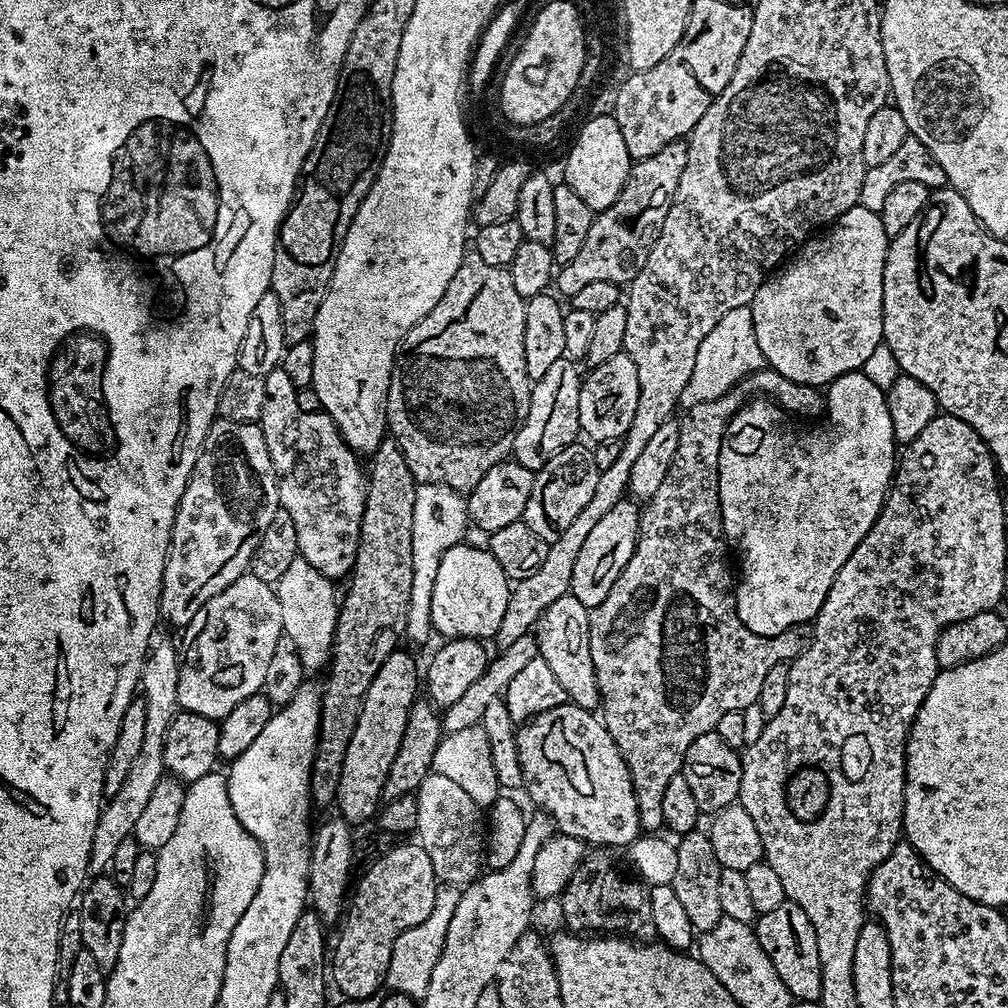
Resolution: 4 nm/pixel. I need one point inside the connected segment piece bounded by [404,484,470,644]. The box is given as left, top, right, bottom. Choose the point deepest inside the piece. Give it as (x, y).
(440, 514)

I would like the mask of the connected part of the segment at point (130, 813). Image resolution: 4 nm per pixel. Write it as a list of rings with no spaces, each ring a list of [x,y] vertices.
[[[168,640],[151,645],[139,683],[142,699],[146,702],[146,734],[142,737],[142,751],[134,758],[134,762],[130,762],[130,770],[118,789],[118,794],[107,797],[106,803],[101,807],[98,826],[94,826],[94,838],[90,842],[89,873],[104,874],[109,871],[116,848],[127,836],[135,833],[138,817],[143,813],[150,794],[154,794],[154,786],[165,779],[166,730],[170,730],[170,722],[174,722],[176,713],[181,711],[178,702],[179,669],[177,645],[172,645]]]

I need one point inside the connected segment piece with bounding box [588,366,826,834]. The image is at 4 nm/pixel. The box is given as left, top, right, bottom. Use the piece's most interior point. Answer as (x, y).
(671, 657)

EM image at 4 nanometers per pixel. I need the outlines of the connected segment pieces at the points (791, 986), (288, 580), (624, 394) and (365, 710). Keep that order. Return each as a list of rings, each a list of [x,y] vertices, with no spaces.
[[[786,898],[782,906],[759,913],[754,927],[758,943],[762,950],[766,950],[766,958],[770,958],[774,970],[778,970],[778,978],[782,978],[782,986],[786,986],[793,1001],[819,1000],[822,994],[822,962],[818,962],[818,938],[802,906]]]
[[[297,558],[294,562],[290,562],[290,567],[286,570],[286,574],[282,574],[282,578],[274,587],[278,602],[282,606],[284,635],[290,638],[290,642],[294,642],[305,673],[312,674],[312,672],[318,671],[320,667],[321,671],[329,663],[332,654],[332,639],[336,633],[338,592],[336,596],[335,590],[332,589],[335,588],[333,581],[322,575],[318,570],[314,570],[314,566],[310,566],[310,562],[306,562],[303,558]]]
[[[625,352],[614,354],[614,358],[602,362],[583,377],[578,398],[578,418],[581,433],[585,437],[588,435],[589,441],[623,438],[630,430],[630,422],[634,422],[634,410],[638,410],[638,370]]]
[[[404,651],[392,652],[390,658],[382,662],[382,670],[374,674],[374,682],[370,682],[370,690],[360,711],[358,726],[354,726],[354,738],[350,738],[350,746],[346,750],[334,804],[340,807],[339,815],[352,826],[364,824],[371,816],[373,819],[377,815],[390,762],[394,762],[394,754],[398,754],[398,742],[402,742],[402,734],[406,730],[408,709],[418,699],[416,660]]]

